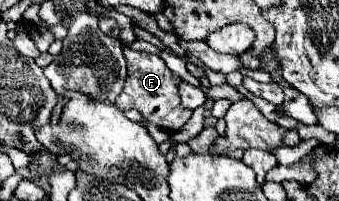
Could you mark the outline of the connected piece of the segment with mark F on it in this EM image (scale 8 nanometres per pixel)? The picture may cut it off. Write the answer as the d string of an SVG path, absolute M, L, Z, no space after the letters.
M122 45L122 51L128 61L128 79L124 83L122 93L116 97L116 107L140 111L144 119L148 119L150 123L154 123L166 133L180 131L180 127L184 127L190 121L192 111L184 109L178 99L178 75L174 75L166 67L160 55L146 53L146 51L132 51L128 45Z

